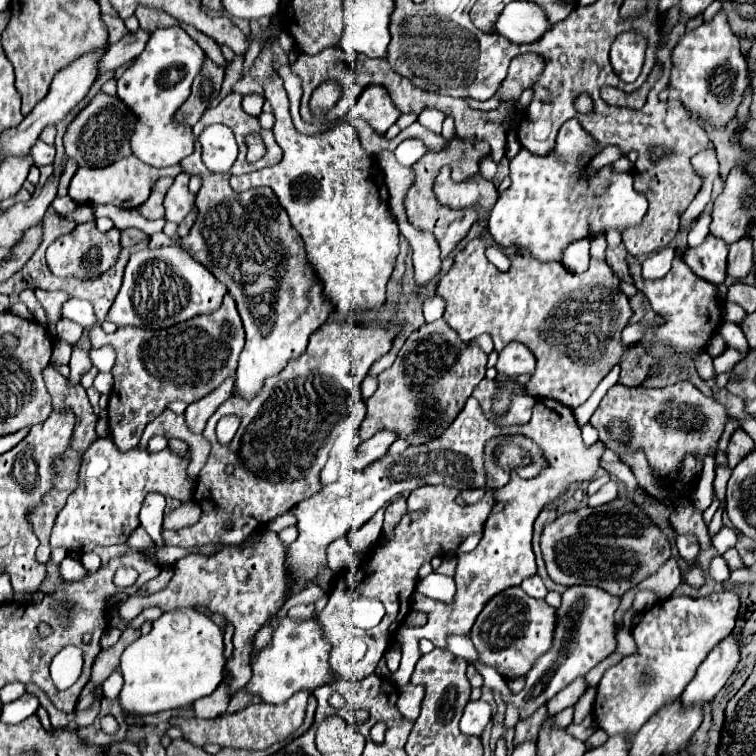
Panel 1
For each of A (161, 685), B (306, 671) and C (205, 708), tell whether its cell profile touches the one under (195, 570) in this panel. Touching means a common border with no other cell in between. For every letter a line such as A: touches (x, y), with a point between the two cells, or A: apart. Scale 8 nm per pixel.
A: touches (184, 607)
B: touches (251, 672)
C: touches (228, 681)

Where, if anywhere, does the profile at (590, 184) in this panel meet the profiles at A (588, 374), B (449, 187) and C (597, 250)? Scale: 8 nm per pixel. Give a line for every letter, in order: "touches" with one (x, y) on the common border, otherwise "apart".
A: touches (532, 255)
B: touches (493, 208)
C: touches (596, 235)

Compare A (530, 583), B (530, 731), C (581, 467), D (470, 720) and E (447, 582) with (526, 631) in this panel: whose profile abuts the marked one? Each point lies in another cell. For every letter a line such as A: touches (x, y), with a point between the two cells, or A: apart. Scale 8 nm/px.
A: touches (529, 595)
B: apart
C: touches (485, 604)
D: apart
E: apart

